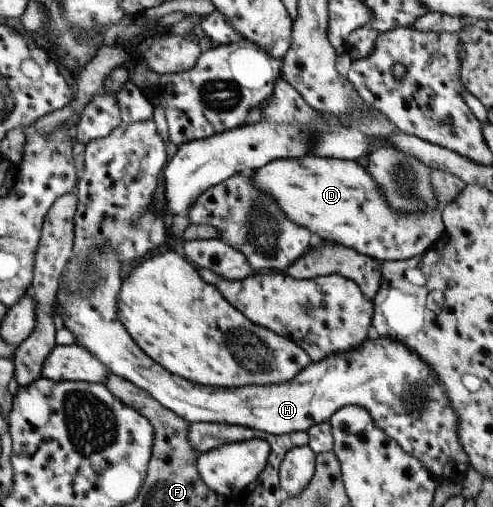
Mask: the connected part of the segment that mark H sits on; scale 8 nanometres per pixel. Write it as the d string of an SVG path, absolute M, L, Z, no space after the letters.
M102 246L102 250L92 250L92 252L88 252L86 254L86 259L94 265L96 271L94 271L94 276L92 276L92 290L88 290L88 282L84 282L82 280L82 284L80 284L80 290L78 292L70 292L70 286L68 288L58 288L55 299L60 303L60 317L62 317L62 321L59 322L59 326L68 329L74 337L76 337L76 345L78 347L84 347L90 355L94 355L102 365L108 367L110 373L114 375L120 376L122 379L129 381L143 389L144 391L148 392L152 399L156 400L157 403L160 403L160 406L172 411L177 417L184 419L186 422L190 423L216 423L216 424L227 424L228 426L242 426L248 429L254 429L255 431L260 431L264 433L268 433L270 435L280 435L286 433L292 433L296 431L306 432L312 425L318 423L326 423L328 422L328 418L332 416L338 409L349 407L350 405L358 405L361 406L363 409L366 409L370 413L370 418L372 419L375 426L378 427L382 433L386 433L387 438L392 439L404 452L408 452L408 455L412 455L415 459L420 461L420 464L427 469L427 471L434 476L436 479L446 480L449 483L462 483L462 479L469 469L469 462L467 456L464 453L464 449L462 449L462 445L458 443L458 439L456 436L456 418L457 414L455 413L455 409L452 410L449 407L448 400L444 396L444 387L438 383L438 377L430 371L430 367L426 365L426 363L422 363L420 359L418 359L418 355L416 353L412 353L406 345L402 345L402 343L398 343L398 341L392 341L392 339L384 339L384 337L377 337L375 334L372 334L370 337L366 337L365 340L356 347L356 349L352 349L352 351L342 351L342 353L336 353L336 355L332 355L331 357L324 357L322 361L316 361L308 364L306 367L302 368L294 378L290 381L270 384L270 385L244 385L238 387L218 387L218 386L205 386L199 383L194 383L184 379L182 377L178 377L169 371L166 371L163 367L160 367L158 363L152 361L139 347L132 341L132 337L128 335L126 329L122 327L122 323L118 321L118 317L116 317L116 294L118 294L118 290L120 290L120 282L122 280L122 271L120 271L120 262L118 262L118 258L116 258L116 254L114 252L110 252L112 246Z

